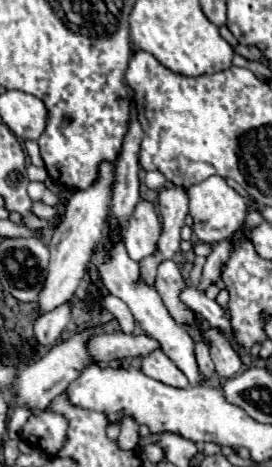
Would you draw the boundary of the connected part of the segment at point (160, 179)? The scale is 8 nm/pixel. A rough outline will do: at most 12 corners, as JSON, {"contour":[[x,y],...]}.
{"contour":[[146,172],[148,188],[158,190],[166,184],[162,172]]}

